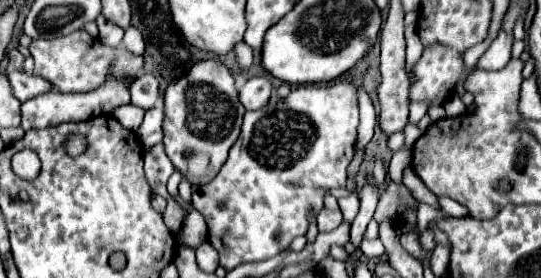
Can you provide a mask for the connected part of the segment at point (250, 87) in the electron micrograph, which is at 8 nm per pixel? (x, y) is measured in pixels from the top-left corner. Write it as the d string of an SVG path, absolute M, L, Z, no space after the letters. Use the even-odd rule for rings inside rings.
M251 78L239 90L239 100L247 110L263 108L273 94L273 84L267 78Z

